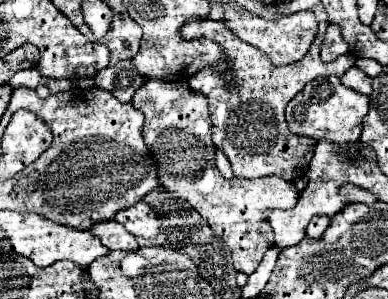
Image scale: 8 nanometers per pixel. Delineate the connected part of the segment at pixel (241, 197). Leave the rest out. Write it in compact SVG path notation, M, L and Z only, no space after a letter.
M146 78L146 84L142 84L142 88L138 88L134 94L132 106L146 118L144 142L156 160L160 186L186 202L194 202L196 212L230 248L234 268L252 274L258 268L266 248L274 244L274 234L266 220L266 212L276 208L290 210L296 206L300 192L294 182L286 182L280 176L224 180L214 164L216 146L210 138L212 122L208 116L208 100L200 92L194 92L186 82Z

